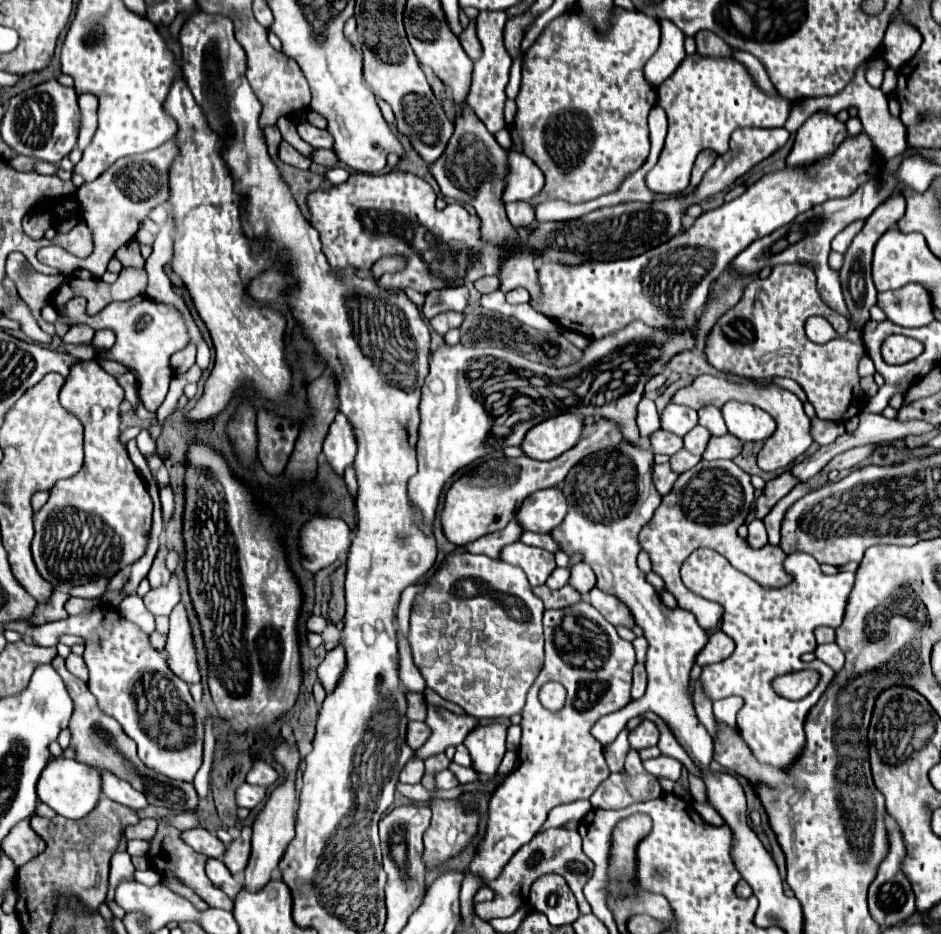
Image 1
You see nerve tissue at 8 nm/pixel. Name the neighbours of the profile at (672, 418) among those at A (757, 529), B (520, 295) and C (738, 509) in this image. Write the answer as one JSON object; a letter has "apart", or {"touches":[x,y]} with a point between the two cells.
{"A":"apart","B":"apart","C":"apart"}

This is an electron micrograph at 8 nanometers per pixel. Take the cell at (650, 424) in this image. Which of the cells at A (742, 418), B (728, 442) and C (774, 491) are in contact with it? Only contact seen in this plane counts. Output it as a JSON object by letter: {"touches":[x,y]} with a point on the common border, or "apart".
{"A":"apart","B":"apart","C":"apart"}

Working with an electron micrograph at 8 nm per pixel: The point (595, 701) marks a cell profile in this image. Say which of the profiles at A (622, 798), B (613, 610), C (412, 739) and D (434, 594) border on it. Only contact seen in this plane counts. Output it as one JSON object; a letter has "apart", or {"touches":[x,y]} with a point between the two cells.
{"A":{"touches":[599,785]},"B":{"touches":[601,613]},"C":"apart","D":{"touches":[543,661]}}

